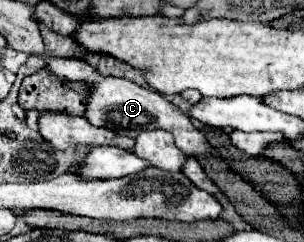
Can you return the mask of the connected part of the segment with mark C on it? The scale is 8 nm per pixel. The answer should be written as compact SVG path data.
M52 57L46 61L46 67L50 67L50 71L54 75L58 75L60 79L86 81L90 85L90 101L88 101L84 117L92 125L106 125L108 129L114 129L116 133L122 133L126 137L138 137L142 131L150 131L150 129L166 129L174 135L176 147L182 153L196 157L196 159L216 155L216 149L208 143L206 135L192 125L192 119L186 113L182 113L180 109L176 109L176 105L172 101L168 101L160 93L152 91L150 87L140 87L128 79L102 77L88 63L84 63L80 59Z

